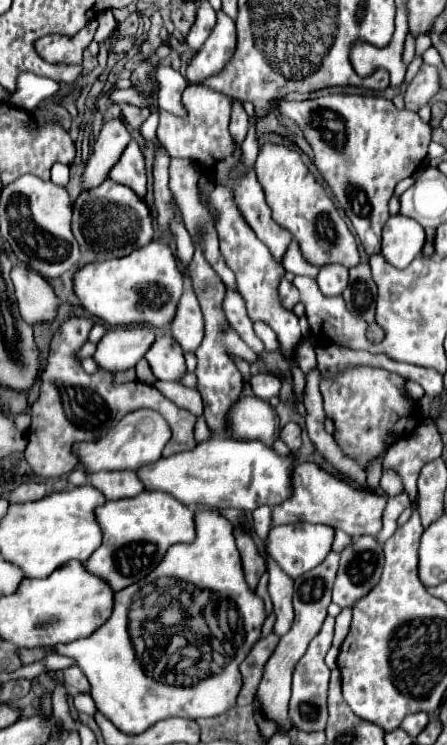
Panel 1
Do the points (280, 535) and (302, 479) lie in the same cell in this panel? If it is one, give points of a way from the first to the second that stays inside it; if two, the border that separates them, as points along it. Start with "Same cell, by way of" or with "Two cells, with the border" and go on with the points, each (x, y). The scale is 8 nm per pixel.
Two cells, with the border (272, 527), (280, 526), (283, 524), (296, 523), (296, 521), (299, 521), (310, 522), (315, 524), (326, 524), (327, 526), (332, 526), (336, 530)

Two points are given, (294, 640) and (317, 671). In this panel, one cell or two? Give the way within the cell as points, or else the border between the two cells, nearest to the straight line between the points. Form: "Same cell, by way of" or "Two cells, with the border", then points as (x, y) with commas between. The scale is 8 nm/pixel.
Two cells, with the border (293, 728), (288, 715), (288, 705), (292, 694), (293, 670), (297, 665), (298, 659), (305, 655), (311, 640), (321, 631), (323, 622), (328, 615)

